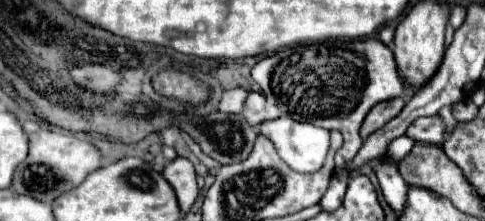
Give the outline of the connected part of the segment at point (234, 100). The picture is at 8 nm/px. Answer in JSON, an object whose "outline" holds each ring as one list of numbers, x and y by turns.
{"outline":[[233,88,233,90,227,90,223,94,223,100,219,104,219,110,221,112,227,112,227,114,239,114,243,110,243,104,245,104,245,98,249,96,247,90,243,88]]}

